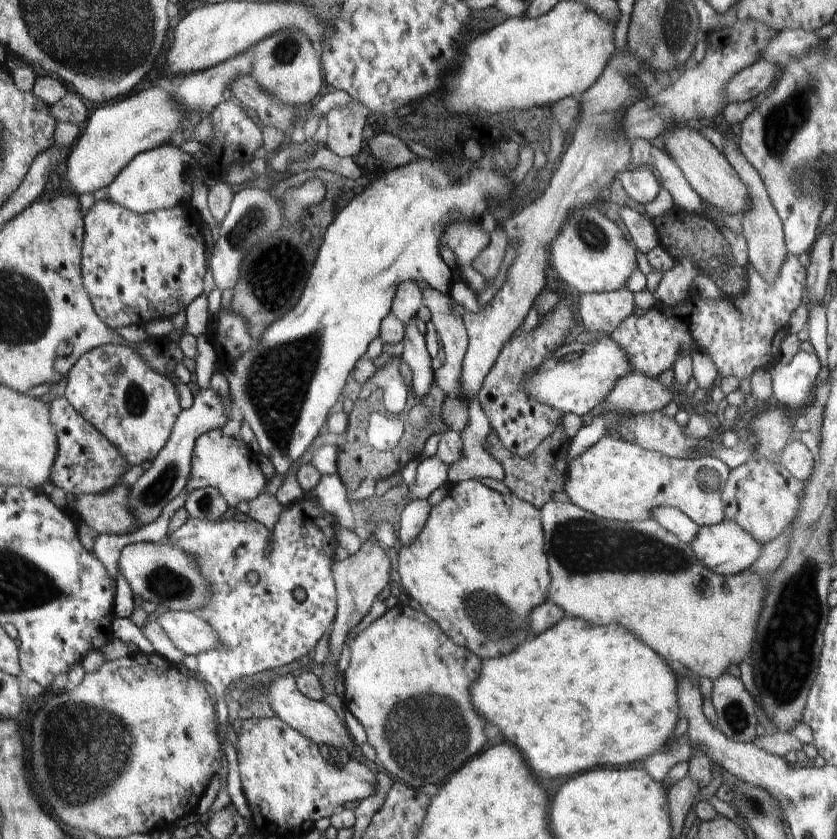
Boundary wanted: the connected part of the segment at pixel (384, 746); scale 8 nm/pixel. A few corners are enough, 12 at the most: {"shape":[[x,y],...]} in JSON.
{"shape":[[401,604],[348,641],[345,709],[416,790],[484,750],[480,659]]}

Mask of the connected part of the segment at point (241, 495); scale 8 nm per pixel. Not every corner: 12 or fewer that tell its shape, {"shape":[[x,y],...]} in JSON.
{"shape":[[241,422],[198,436],[188,494],[213,487],[230,508],[266,492]]}

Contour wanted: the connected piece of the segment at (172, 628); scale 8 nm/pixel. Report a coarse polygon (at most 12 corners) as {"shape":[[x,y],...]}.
{"shape":[[167,610],[156,622],[184,655],[220,648],[196,613]]}

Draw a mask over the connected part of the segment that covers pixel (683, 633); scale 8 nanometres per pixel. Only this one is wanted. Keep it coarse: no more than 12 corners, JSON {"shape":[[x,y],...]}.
{"shape":[[540,509],[548,601],[714,681],[750,656],[756,572],[654,520]]}

